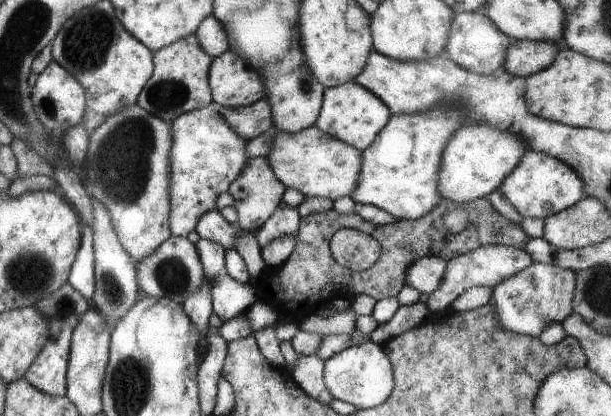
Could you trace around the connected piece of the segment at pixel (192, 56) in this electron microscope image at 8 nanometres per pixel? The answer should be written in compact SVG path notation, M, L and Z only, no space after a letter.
M195 34L177 39L167 47L161 47L159 51L154 53L153 75L149 77L141 90L137 105L141 109L145 109L147 113L168 122L175 121L175 118L187 111L207 107L213 102L209 87L209 69L213 58L201 49L199 39Z

